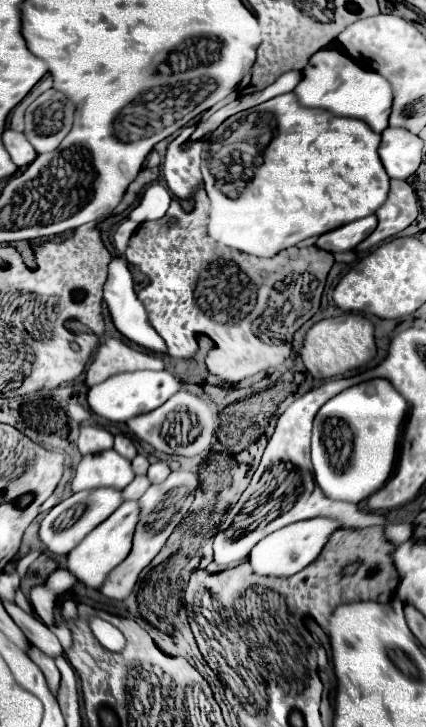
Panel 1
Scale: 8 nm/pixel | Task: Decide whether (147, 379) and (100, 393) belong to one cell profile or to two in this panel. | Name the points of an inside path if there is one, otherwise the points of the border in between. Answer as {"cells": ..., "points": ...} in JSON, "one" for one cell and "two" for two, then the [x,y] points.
{"cells":"one","points":[[123,392]]}

